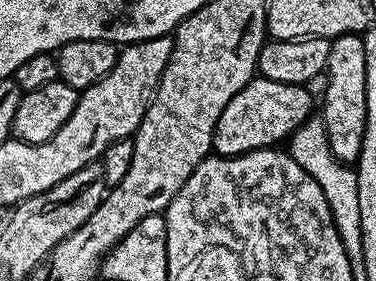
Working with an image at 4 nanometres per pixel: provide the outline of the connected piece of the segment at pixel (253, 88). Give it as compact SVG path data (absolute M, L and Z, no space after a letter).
M254 77L225 106L214 130L212 149L216 155L237 156L286 141L312 112L313 99L306 87Z

